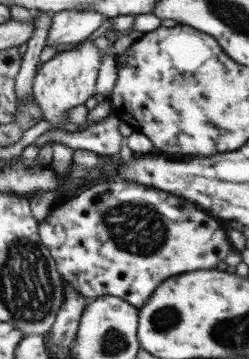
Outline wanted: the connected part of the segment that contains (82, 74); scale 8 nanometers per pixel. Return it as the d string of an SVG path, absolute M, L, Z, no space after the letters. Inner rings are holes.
M86 40L71 51L59 52L56 57L46 61L37 71L33 82L33 97L41 110L42 118L50 125L58 127L66 124L64 116L76 107L86 104L96 94L96 80L101 63L100 50L93 45L94 40Z

